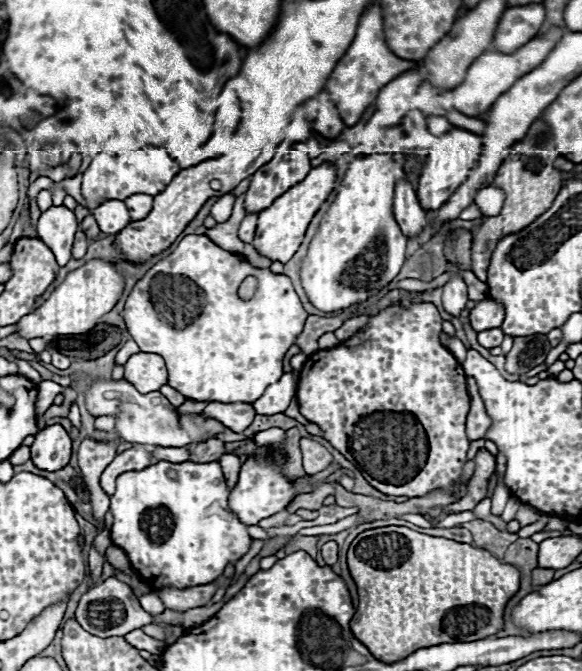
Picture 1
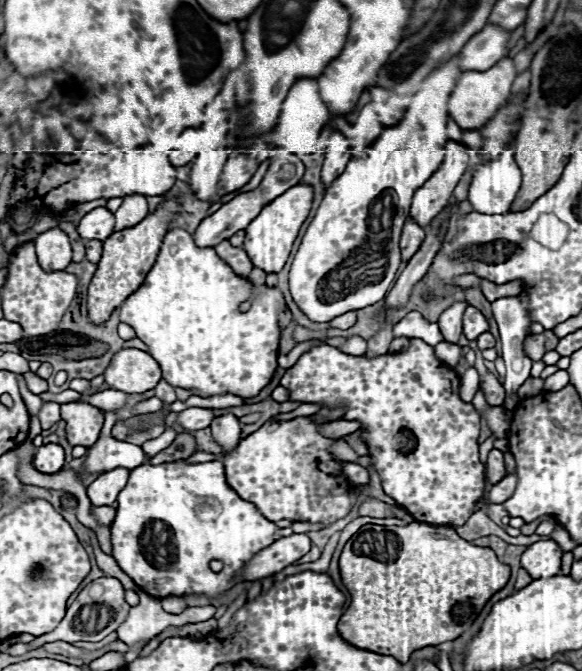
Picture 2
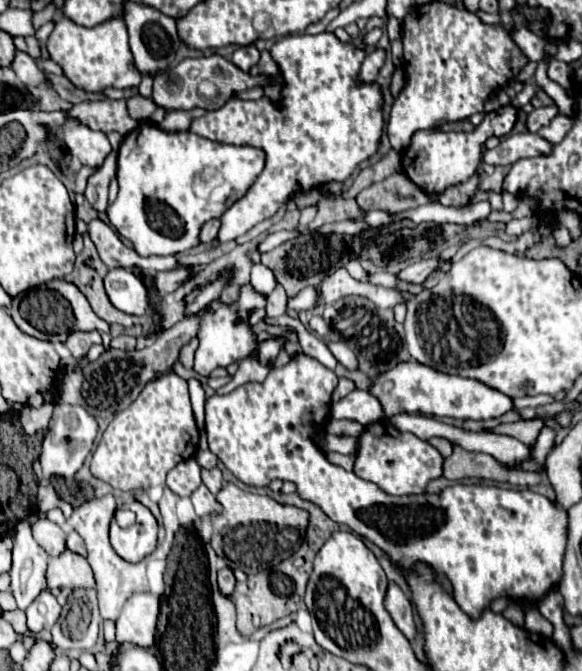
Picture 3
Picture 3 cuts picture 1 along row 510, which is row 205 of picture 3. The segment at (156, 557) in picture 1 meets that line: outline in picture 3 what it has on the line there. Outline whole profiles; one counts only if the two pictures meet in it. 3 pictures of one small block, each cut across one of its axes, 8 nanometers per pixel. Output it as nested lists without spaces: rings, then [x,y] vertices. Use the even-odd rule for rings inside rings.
[[[138,124],[126,134],[118,148],[118,198],[108,208],[108,218],[114,230],[134,244],[140,256],[168,256],[186,252],[200,244],[198,234],[206,220],[218,218],[228,210],[246,190],[254,184],[254,178],[262,172],[266,154],[252,146],[232,146],[212,142],[190,130],[166,132],[154,124]]]

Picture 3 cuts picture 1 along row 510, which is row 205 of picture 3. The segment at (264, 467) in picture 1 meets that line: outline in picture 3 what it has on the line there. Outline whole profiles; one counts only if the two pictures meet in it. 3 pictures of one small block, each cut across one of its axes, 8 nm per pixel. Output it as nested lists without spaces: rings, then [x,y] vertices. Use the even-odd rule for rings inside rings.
[[[328,32],[316,36],[292,34],[274,42],[270,54],[286,80],[280,110],[268,98],[256,102],[230,98],[222,108],[206,112],[190,124],[194,134],[208,140],[256,146],[266,152],[266,166],[252,188],[220,216],[220,242],[246,234],[252,226],[276,214],[280,204],[296,192],[312,190],[332,180],[346,180],[380,144],[382,94],[376,82],[356,82],[364,52],[354,43],[342,43]]]

